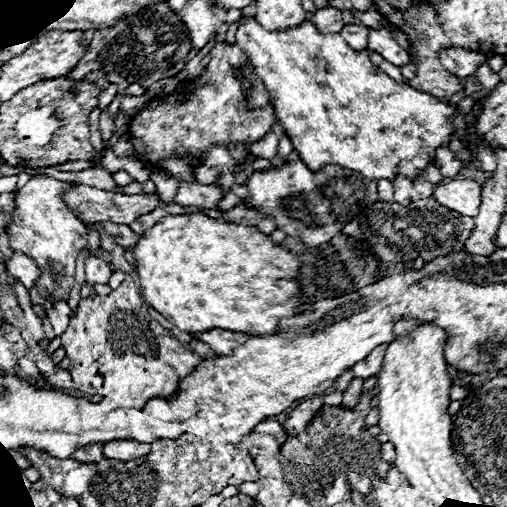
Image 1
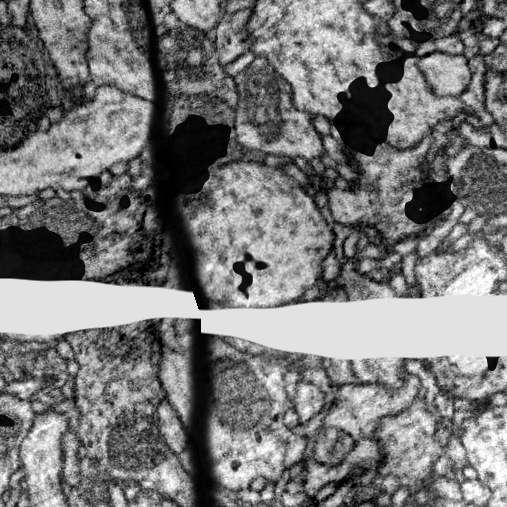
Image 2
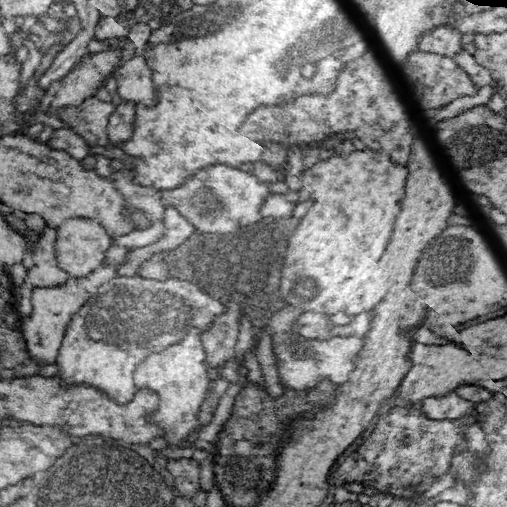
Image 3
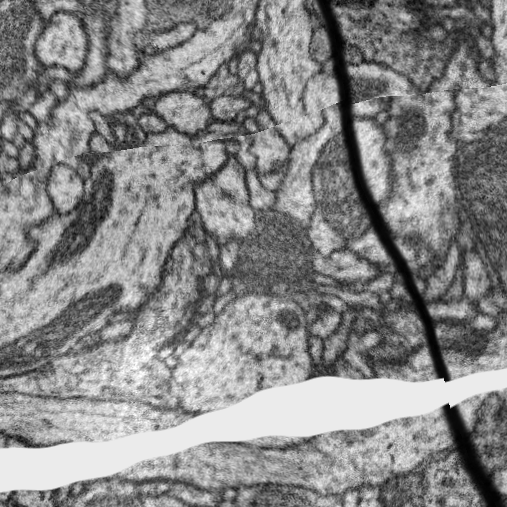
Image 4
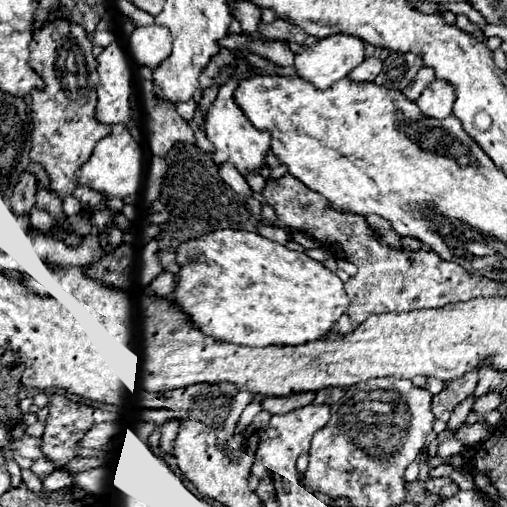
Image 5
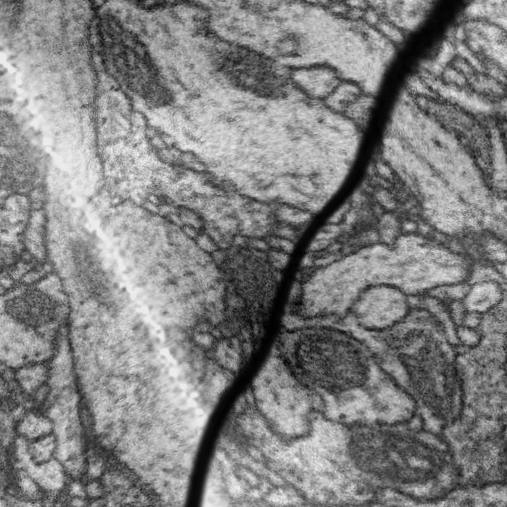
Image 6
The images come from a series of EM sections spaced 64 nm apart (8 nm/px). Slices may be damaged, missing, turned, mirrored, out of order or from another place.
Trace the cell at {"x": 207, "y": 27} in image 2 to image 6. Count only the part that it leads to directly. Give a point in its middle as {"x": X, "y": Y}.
{"x": 379, "y": 306}

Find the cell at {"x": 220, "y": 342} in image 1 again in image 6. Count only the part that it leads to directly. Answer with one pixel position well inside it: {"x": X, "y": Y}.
{"x": 229, "y": 354}

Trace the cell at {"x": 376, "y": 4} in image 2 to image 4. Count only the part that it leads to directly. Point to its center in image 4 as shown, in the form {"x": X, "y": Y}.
{"x": 151, "y": 123}

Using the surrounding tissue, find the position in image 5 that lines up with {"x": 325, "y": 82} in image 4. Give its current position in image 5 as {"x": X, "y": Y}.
{"x": 153, "y": 29}

